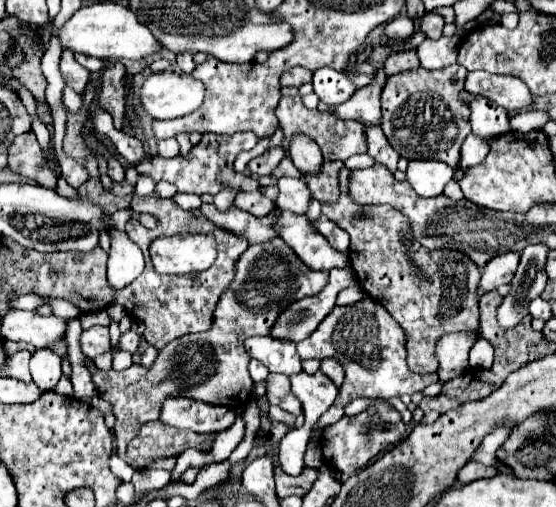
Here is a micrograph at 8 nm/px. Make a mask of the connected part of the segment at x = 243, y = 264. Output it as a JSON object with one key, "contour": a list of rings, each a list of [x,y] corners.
{"contour":[[[281,238],[249,246],[235,262],[235,278],[217,302],[211,330],[187,334],[167,344],[151,370],[145,370],[137,364],[121,372],[97,370],[93,362],[89,362],[89,370],[93,372],[93,382],[97,384],[99,396],[113,406],[116,454],[120,458],[126,454],[129,440],[145,422],[159,420],[159,410],[167,396],[187,396],[235,408],[247,404],[253,382],[247,370],[251,356],[247,354],[243,342],[255,334],[269,334],[279,312],[283,312],[291,302],[297,302],[299,298],[319,294],[327,280],[329,272],[317,272],[305,266]]]}

